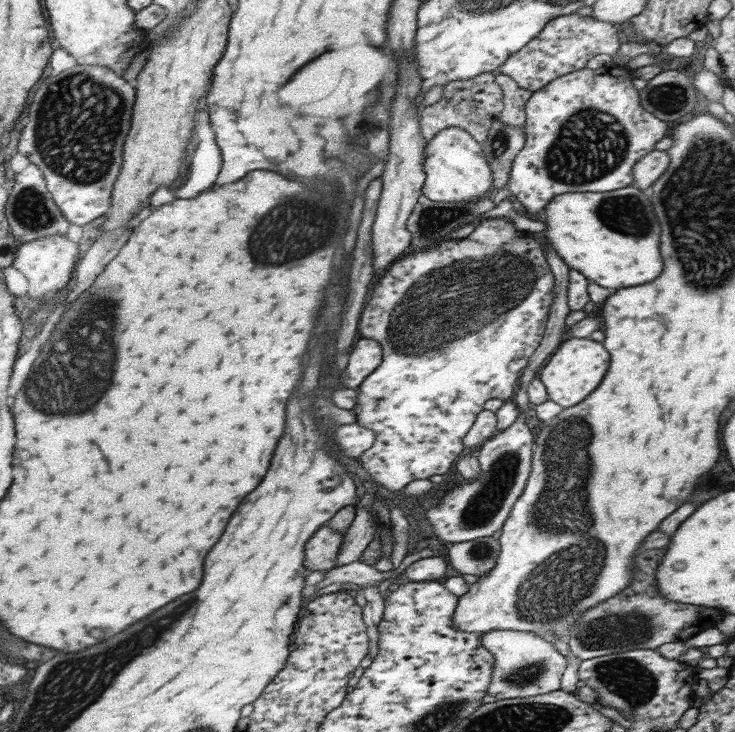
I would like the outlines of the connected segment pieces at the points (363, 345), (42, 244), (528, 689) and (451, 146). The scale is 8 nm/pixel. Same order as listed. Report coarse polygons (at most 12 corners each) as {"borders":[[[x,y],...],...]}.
{"borders":[[[362,338],[349,354],[341,382],[359,389],[383,362],[383,345]],[[67,235],[20,245],[13,266],[28,295],[53,296],[71,284],[81,254]],[[523,630],[483,633],[498,700],[561,690],[569,666]],[[458,127],[427,142],[423,192],[469,204],[493,188],[484,145]]]}

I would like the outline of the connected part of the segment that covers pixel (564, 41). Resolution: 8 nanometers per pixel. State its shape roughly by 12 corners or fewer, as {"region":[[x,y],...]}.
{"region":[[571,13],[498,72],[535,93],[613,56],[613,24]]}

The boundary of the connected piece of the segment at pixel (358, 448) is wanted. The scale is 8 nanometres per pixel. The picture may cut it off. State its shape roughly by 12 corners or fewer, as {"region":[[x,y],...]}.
{"region":[[359,423],[332,434],[345,456],[360,457],[377,433]]}

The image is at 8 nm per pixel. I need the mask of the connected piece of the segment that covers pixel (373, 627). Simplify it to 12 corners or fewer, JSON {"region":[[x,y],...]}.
{"region":[[380,582],[363,588],[363,618],[371,637],[371,654],[379,655],[386,599]]}

